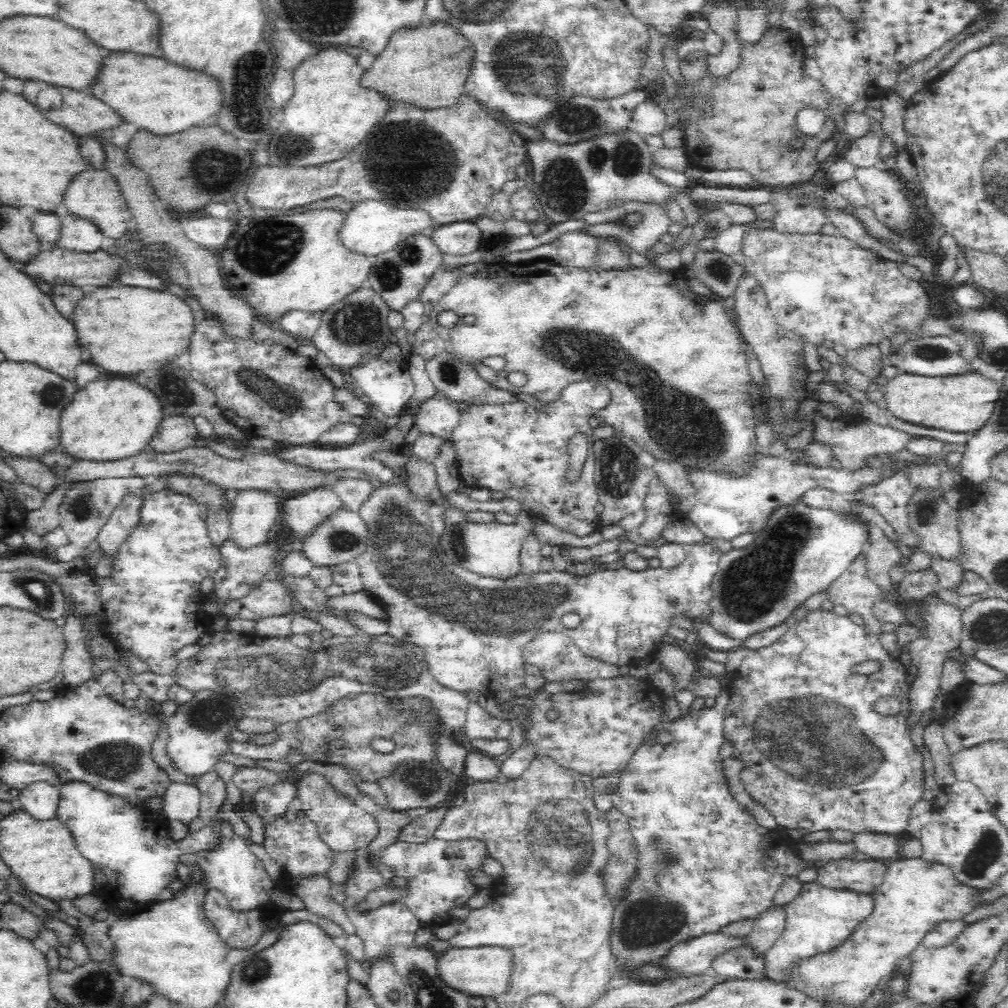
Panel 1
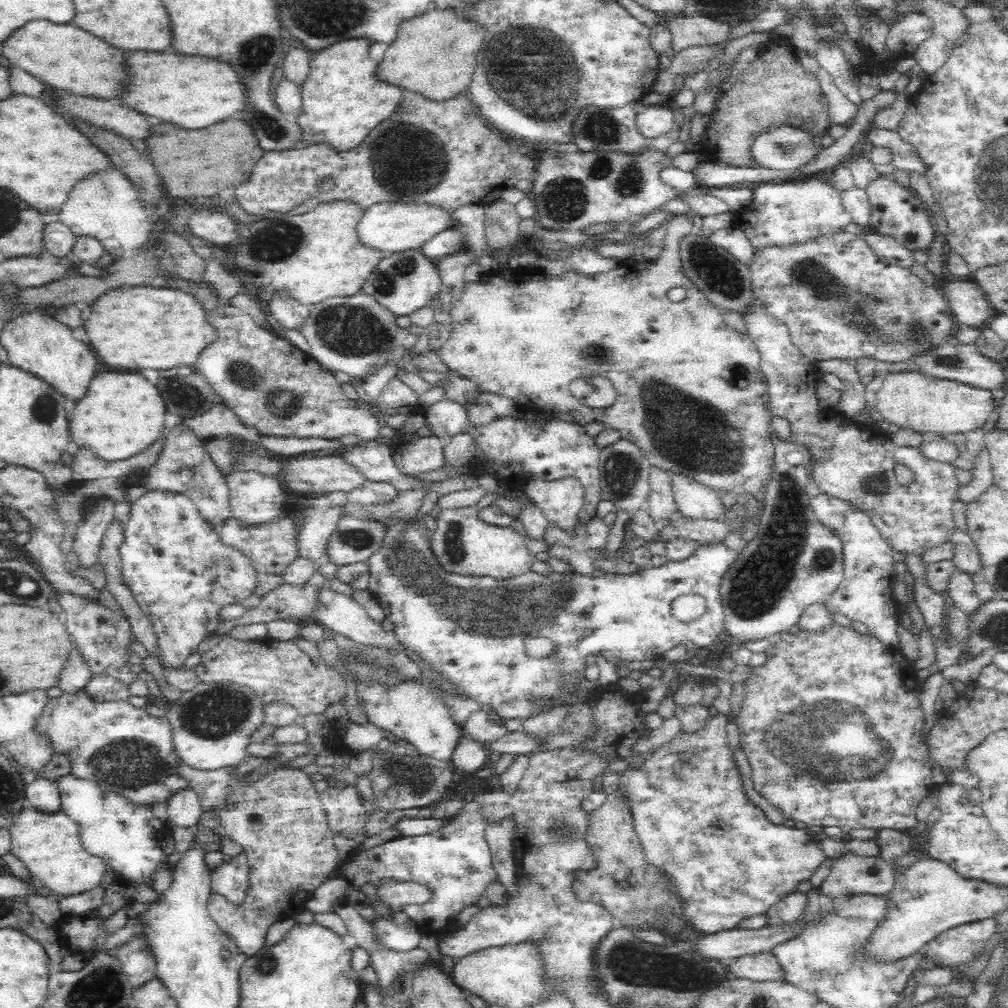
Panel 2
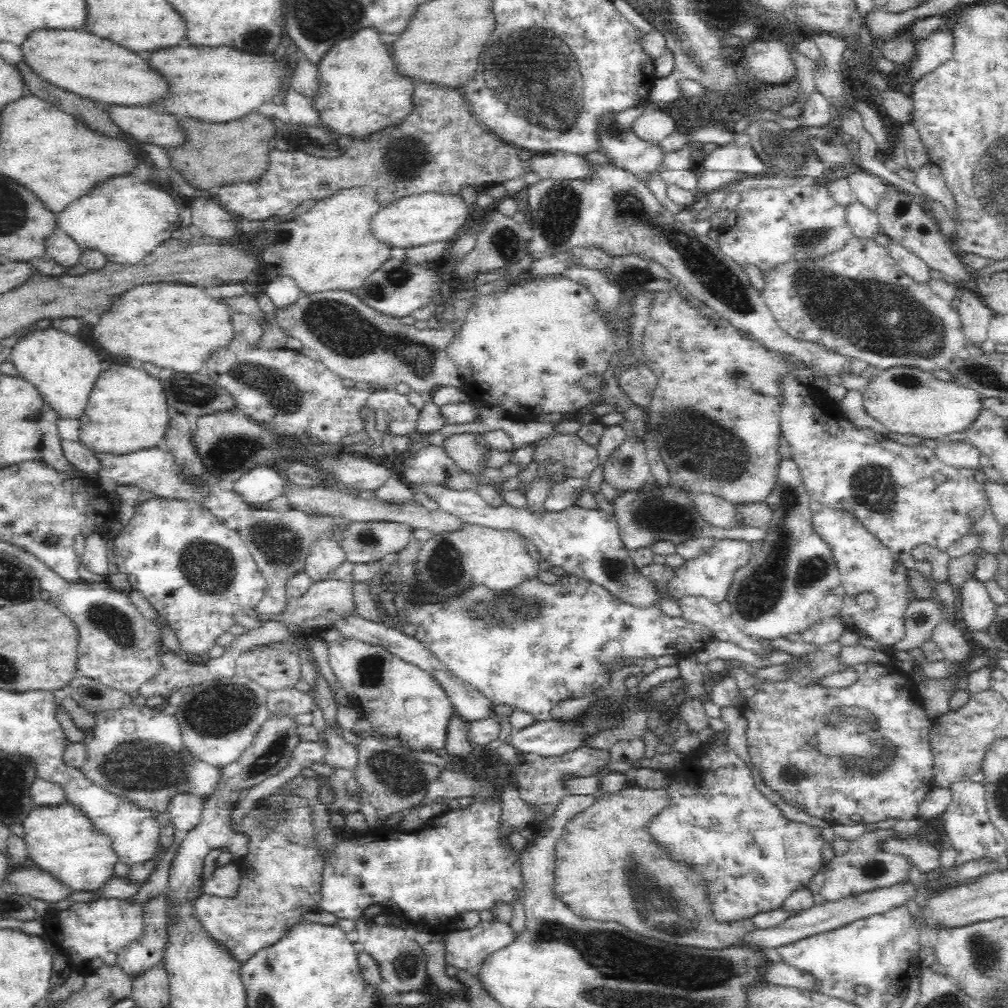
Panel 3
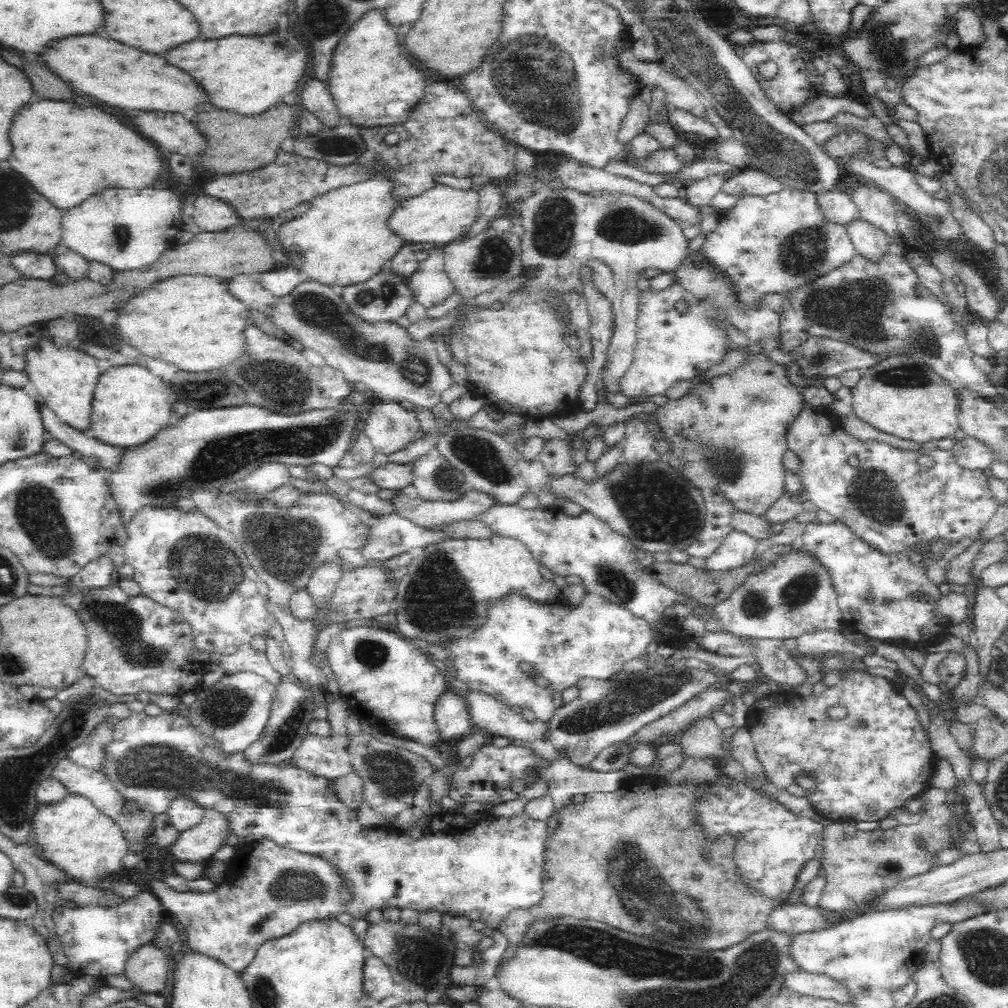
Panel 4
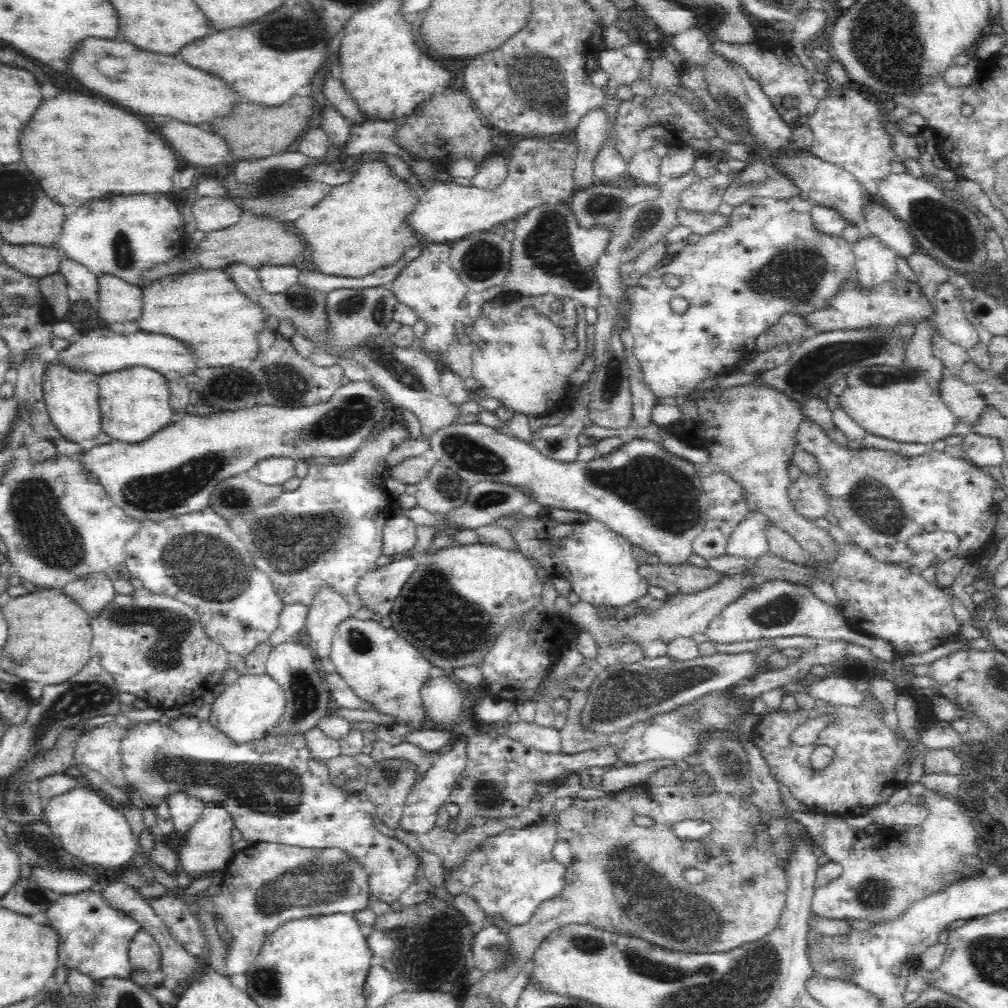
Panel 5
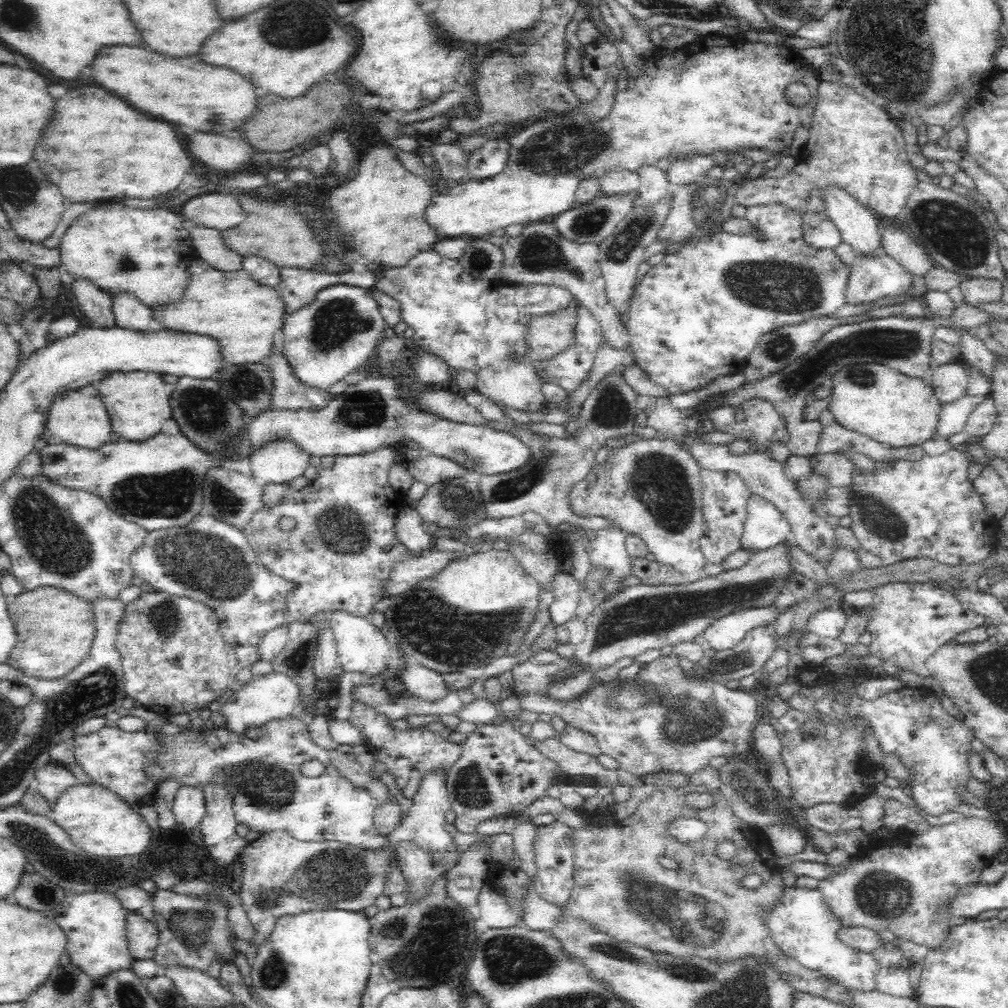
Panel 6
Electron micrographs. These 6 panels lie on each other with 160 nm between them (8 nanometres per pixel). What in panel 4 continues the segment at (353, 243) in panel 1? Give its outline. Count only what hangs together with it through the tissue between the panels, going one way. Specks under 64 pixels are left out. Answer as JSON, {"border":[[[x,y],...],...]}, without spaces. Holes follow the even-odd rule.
{"border":[[[439,183],[421,195],[408,197],[394,207],[387,218],[387,227],[404,243],[445,246],[458,240],[474,222],[478,197],[478,191],[458,190]]]}

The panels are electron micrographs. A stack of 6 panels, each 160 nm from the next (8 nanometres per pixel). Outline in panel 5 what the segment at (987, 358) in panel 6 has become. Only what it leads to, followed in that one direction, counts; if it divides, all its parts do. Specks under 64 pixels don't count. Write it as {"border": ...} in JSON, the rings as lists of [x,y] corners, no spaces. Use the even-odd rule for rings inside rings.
{"border":[[[948,281],[939,282],[935,288],[935,326],[949,339],[960,343],[968,350],[977,340],[978,333],[968,321],[962,307],[958,289]]]}

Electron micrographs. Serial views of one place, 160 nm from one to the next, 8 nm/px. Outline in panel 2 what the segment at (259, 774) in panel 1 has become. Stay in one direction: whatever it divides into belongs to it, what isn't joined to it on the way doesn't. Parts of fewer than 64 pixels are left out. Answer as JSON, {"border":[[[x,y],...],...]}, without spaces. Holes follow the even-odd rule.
{"border":[[[178,761],[175,769],[176,774],[196,791],[203,812],[209,812],[213,818],[218,818],[223,834],[228,836],[230,841],[242,846],[243,852],[248,856],[251,867],[251,888],[245,902],[232,905],[225,896],[212,893],[207,900],[207,910],[209,916],[238,945],[240,951],[248,957],[252,956],[264,947],[267,930],[276,922],[300,914],[304,910],[306,899],[338,867],[335,838],[328,828],[315,783],[304,771],[290,767],[268,771],[256,780],[247,781],[238,777],[236,765],[205,771]]]}

